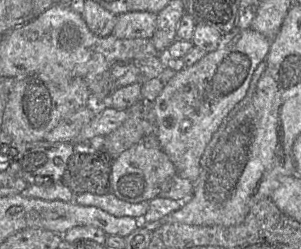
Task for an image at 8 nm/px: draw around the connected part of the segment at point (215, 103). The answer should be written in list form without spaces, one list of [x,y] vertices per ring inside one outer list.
[[[234,27],[231,32],[222,35],[215,51],[207,53],[193,66],[185,67],[176,72],[153,102],[156,135],[160,147],[174,164],[179,177],[189,179],[193,183],[197,182],[201,170],[200,161],[208,143],[224,119],[246,96],[256,67],[260,62],[265,62],[270,42],[271,40],[252,28],[239,29]]]

